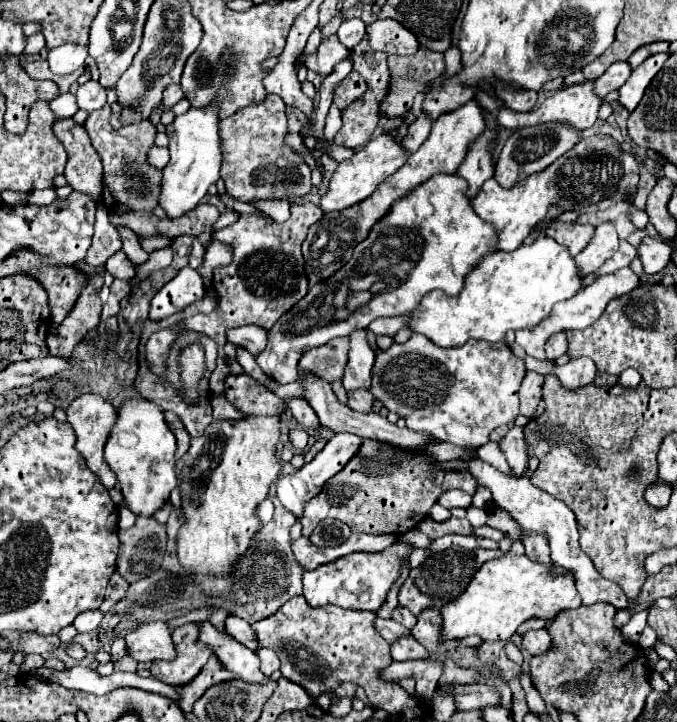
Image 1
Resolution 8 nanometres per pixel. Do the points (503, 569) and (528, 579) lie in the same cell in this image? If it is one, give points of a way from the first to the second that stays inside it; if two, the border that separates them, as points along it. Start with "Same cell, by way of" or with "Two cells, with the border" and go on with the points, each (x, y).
Same cell, by way of (515, 577)

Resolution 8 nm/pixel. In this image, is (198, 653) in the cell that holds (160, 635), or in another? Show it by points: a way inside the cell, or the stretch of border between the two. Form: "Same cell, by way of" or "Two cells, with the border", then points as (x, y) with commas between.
Two cells, with the border (150, 664), (152, 662), (155, 662), (156, 660), (172, 661), (176, 659), (177, 654), (172, 640), (172, 631)

